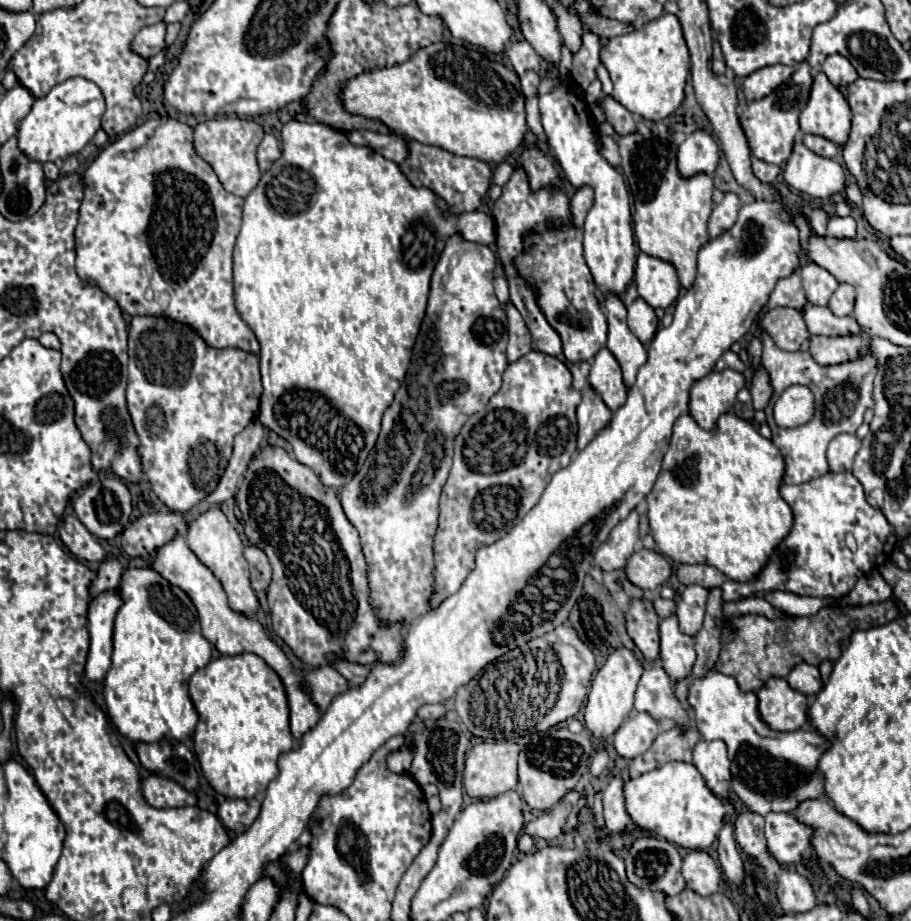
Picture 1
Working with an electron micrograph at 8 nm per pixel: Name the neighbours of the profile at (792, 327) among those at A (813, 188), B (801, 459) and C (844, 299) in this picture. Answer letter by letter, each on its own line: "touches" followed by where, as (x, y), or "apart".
A: apart
B: touches (775, 343)
C: apart

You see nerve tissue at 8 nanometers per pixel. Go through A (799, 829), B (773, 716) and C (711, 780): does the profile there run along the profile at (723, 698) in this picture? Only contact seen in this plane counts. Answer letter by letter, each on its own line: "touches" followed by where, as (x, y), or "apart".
A: touches (778, 812)
B: touches (767, 723)
C: touches (726, 755)

